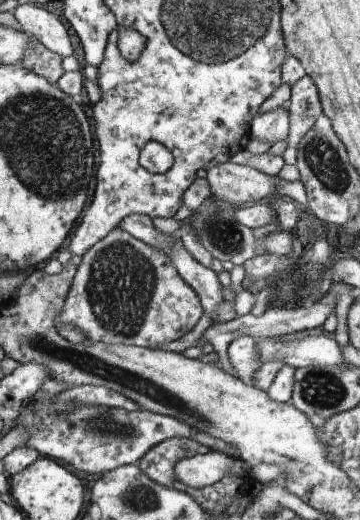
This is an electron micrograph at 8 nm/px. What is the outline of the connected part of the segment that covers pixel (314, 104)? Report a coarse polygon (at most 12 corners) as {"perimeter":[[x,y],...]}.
{"perimeter":[[308,75],[290,89],[287,150],[293,164],[300,139],[322,114],[318,89]]}

